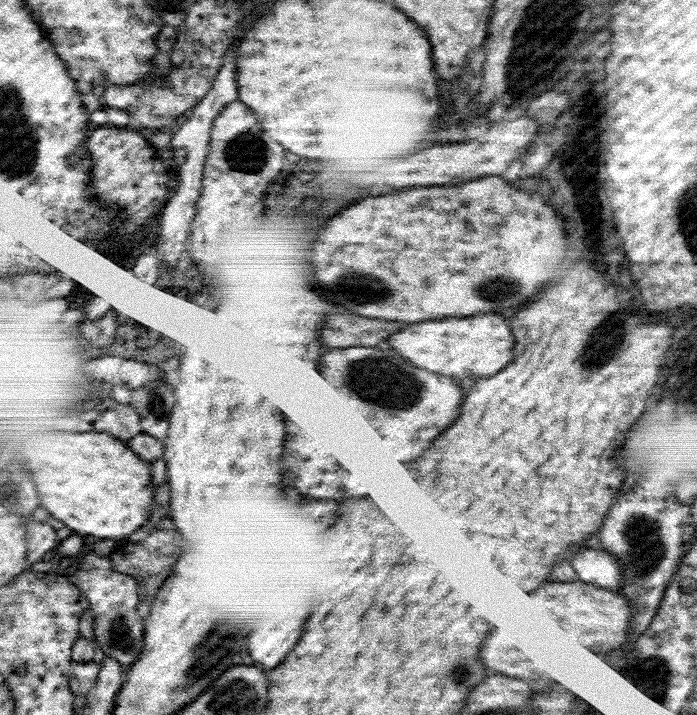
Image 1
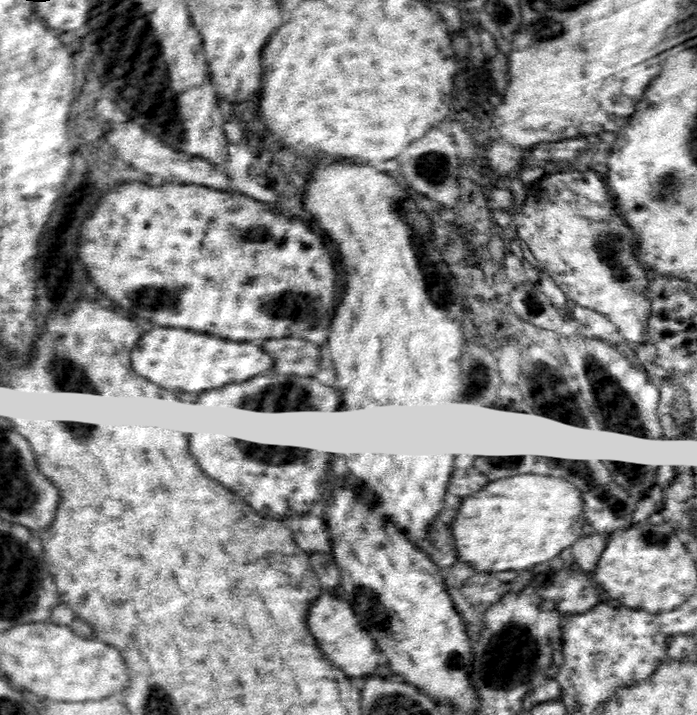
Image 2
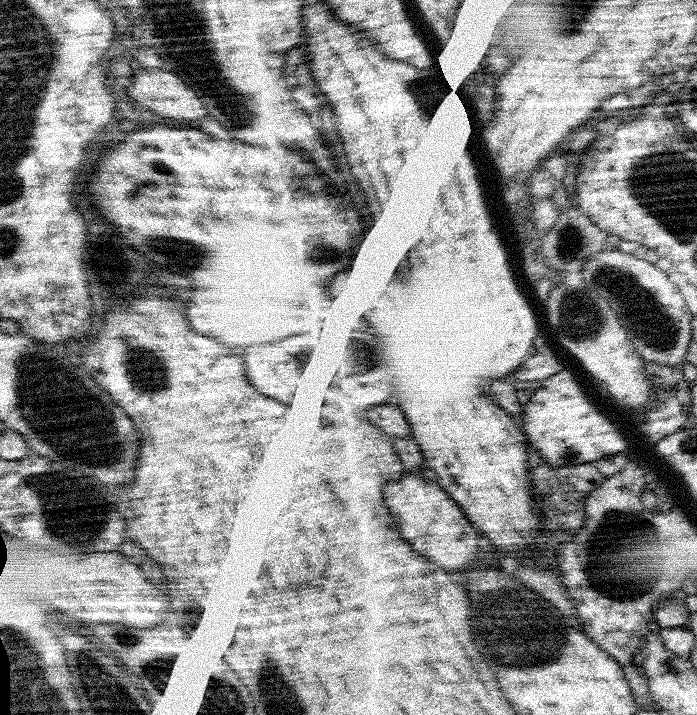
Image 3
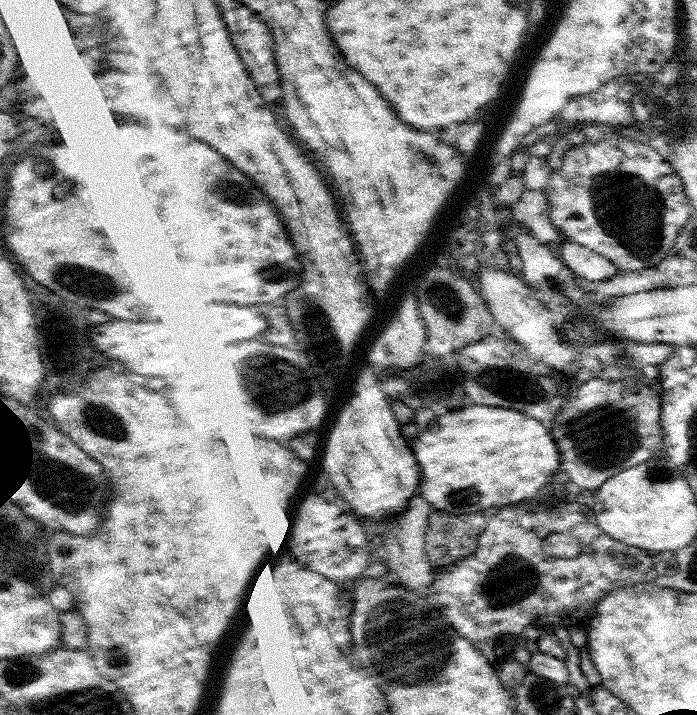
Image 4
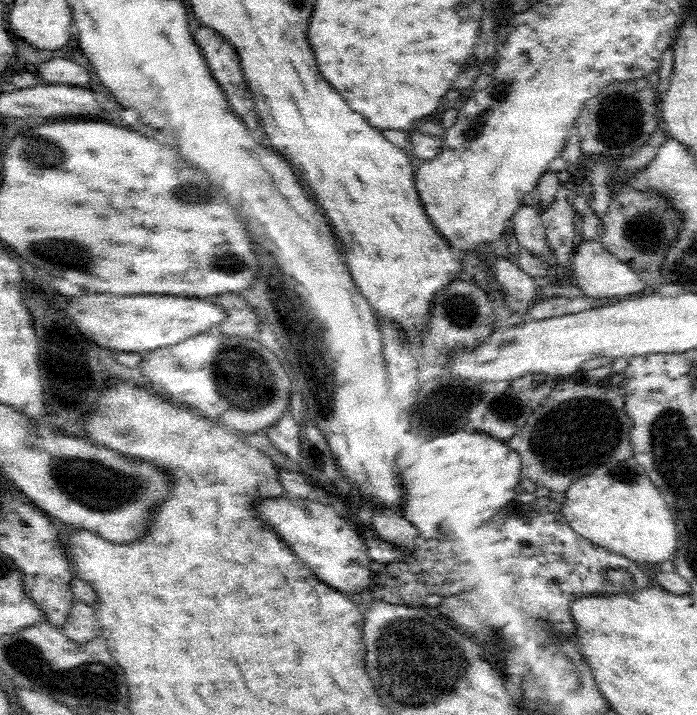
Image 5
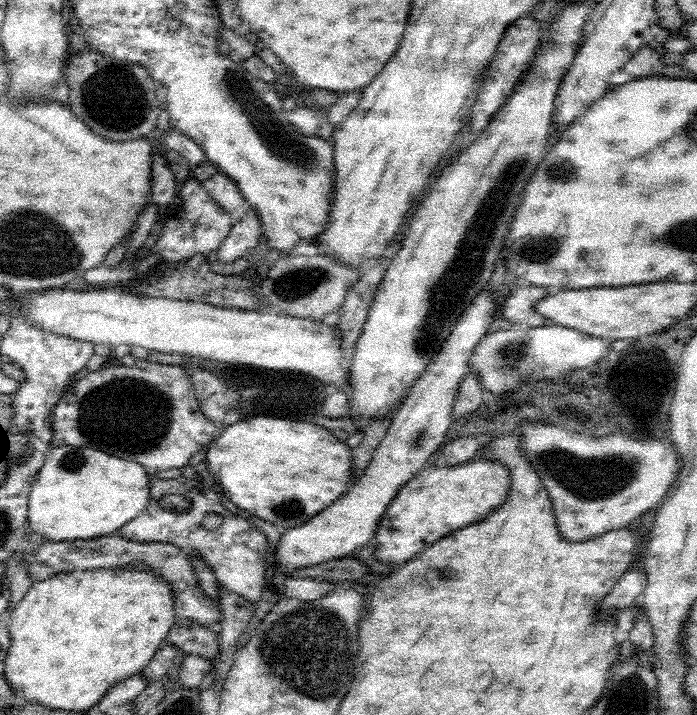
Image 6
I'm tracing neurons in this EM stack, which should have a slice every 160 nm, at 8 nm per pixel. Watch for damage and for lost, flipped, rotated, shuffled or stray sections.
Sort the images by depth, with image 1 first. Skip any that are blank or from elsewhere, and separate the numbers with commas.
1, 2, 3, 4, 5, 6

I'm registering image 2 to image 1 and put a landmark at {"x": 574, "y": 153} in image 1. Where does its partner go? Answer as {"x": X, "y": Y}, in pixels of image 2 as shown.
{"x": 101, "y": 164}

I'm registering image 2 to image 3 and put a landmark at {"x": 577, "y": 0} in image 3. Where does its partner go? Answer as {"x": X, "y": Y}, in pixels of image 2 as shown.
{"x": 534, "y": 59}

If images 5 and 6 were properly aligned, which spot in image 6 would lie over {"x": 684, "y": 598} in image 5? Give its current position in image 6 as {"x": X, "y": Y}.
{"x": 45, "y": 577}

